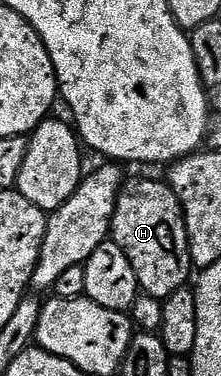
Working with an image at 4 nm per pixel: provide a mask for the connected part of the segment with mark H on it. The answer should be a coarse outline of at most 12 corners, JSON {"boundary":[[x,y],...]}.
{"boundary":[[154,180],[119,191],[108,221],[145,295],[175,291],[174,228]]}

